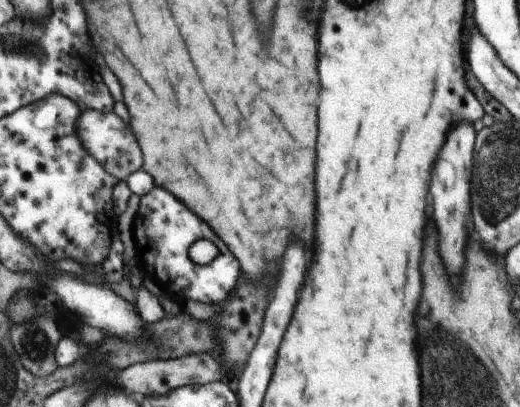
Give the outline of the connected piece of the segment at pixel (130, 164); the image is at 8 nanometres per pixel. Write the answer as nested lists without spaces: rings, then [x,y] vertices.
[[[95,109],[83,111],[80,118],[76,120],[76,135],[80,137],[84,148],[120,181],[127,181],[128,176],[141,170],[144,165],[139,144],[133,136],[131,128],[115,114],[104,113]]]

